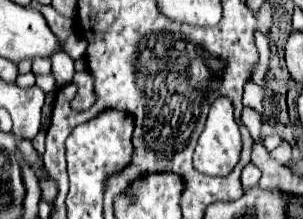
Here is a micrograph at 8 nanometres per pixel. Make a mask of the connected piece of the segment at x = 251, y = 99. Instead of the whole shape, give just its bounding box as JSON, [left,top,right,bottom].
[243,80,264,116]

